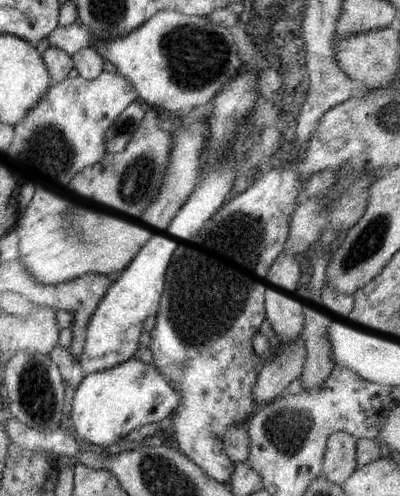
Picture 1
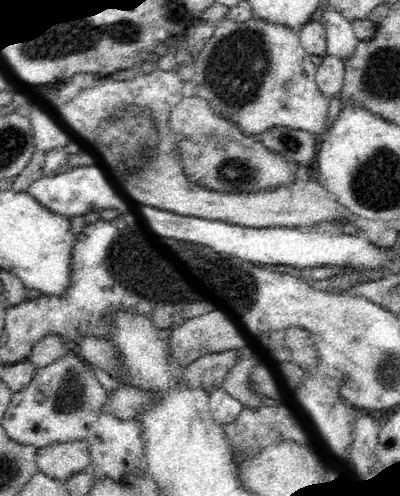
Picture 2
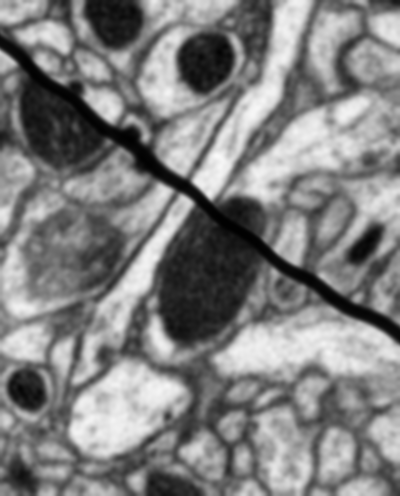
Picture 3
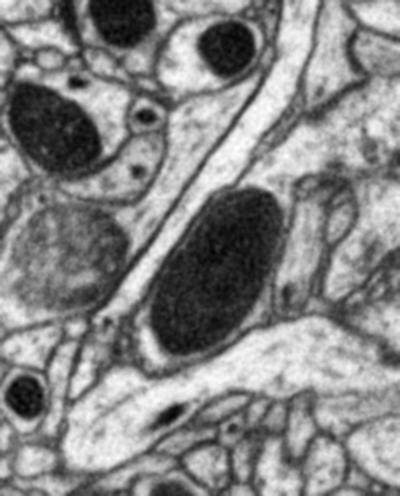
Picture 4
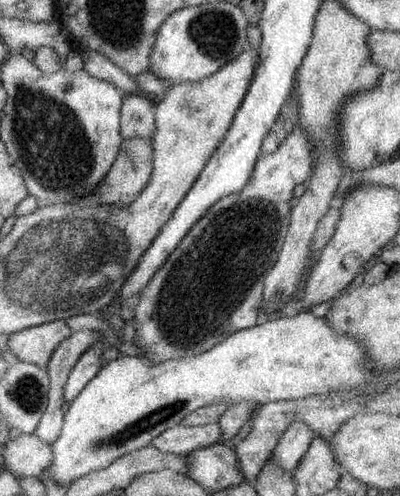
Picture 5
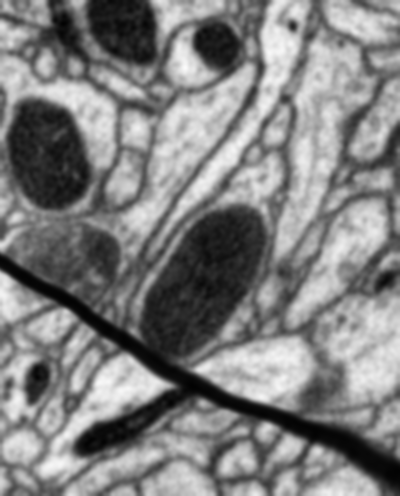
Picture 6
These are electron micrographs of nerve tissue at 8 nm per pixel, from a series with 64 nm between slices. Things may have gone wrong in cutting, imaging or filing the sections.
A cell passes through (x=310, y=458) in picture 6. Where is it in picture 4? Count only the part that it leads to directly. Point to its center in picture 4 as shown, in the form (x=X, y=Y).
(x=322, y=468)

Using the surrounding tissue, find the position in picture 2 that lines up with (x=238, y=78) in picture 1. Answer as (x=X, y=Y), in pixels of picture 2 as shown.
(x=373, y=220)

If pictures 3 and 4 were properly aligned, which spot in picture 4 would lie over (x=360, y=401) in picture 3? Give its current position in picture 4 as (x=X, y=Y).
(x=351, y=416)

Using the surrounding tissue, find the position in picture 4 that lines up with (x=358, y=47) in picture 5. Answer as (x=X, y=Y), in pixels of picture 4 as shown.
(x=348, y=50)

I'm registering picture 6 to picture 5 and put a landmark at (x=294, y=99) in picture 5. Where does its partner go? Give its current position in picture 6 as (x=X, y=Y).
(x=286, y=112)

